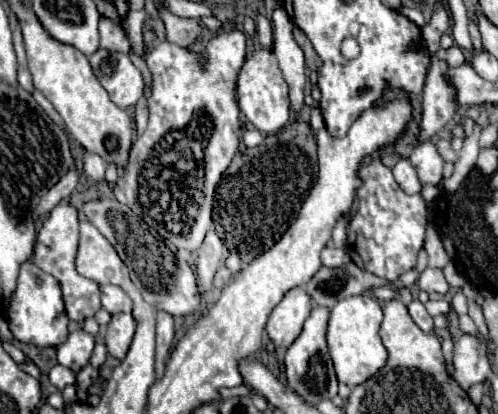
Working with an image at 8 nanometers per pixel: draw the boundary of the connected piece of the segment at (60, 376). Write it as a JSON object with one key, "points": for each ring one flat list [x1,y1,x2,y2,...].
{"points":[[56,364,52,370,50,370,50,382,58,388,58,390,62,390,64,386,68,386,68,384,76,384,76,372,74,370,70,370,70,368,64,368,64,366,60,366,60,364]]}

